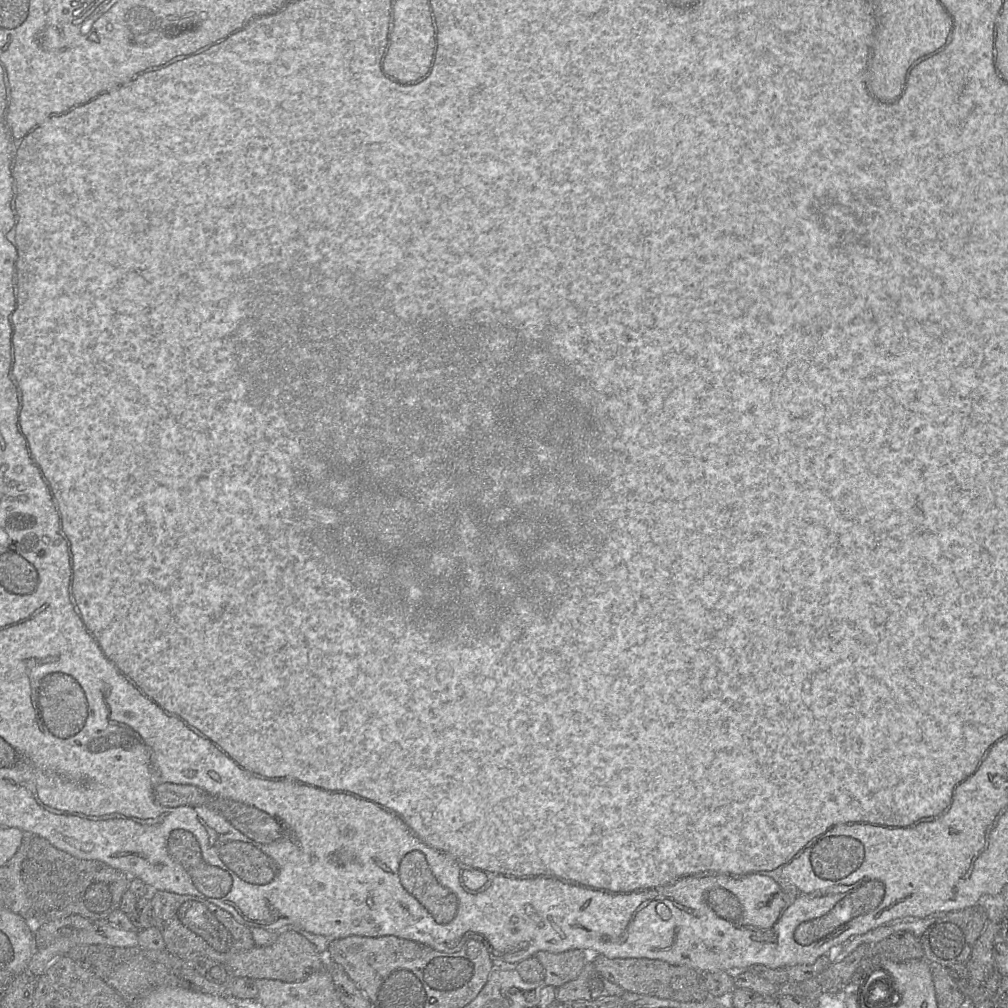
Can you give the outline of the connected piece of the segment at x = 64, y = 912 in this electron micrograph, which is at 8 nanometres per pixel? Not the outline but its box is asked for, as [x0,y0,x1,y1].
[22,837,131,924]

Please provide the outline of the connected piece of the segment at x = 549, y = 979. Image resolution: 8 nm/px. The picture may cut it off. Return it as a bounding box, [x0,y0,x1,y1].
[535,950,590,988]

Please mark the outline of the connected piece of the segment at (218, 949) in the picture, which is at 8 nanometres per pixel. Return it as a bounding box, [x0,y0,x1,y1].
[150,891,255,964]

